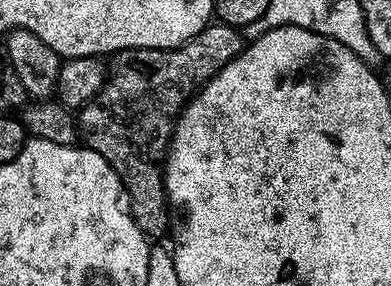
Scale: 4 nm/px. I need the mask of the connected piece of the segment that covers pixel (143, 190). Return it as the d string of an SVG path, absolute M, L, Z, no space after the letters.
M209 24L186 44L169 50L117 50L110 58L104 87L78 111L83 145L98 152L120 177L132 219L145 236L160 240L168 230L168 193L164 191L164 159L172 129L196 91L244 51L246 39L237 27Z

